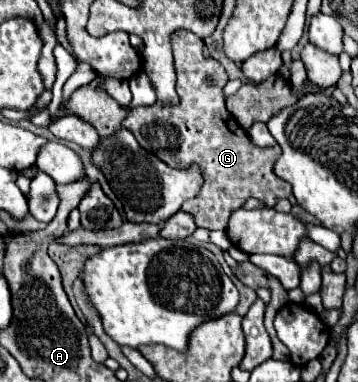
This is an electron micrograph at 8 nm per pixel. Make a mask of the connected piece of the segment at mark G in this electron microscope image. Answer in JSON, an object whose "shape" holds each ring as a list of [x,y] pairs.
{"shape":[[[176,31],[172,35],[172,51],[178,73],[176,91],[180,101],[176,105],[154,103],[150,107],[136,107],[128,111],[124,127],[134,133],[134,137],[146,151],[168,163],[168,167],[200,167],[204,183],[198,195],[186,201],[182,209],[194,215],[198,227],[214,231],[224,229],[230,211],[242,207],[250,197],[262,201],[270,209],[276,205],[278,199],[290,197],[292,187],[286,181],[278,179],[272,171],[274,161],[280,155],[280,147],[256,147],[250,141],[248,133],[236,123],[236,119],[234,131],[230,129],[228,121],[232,119],[232,115],[224,105],[222,91],[222,87],[228,83],[228,75],[218,61],[204,55],[204,41],[188,31]]]}

